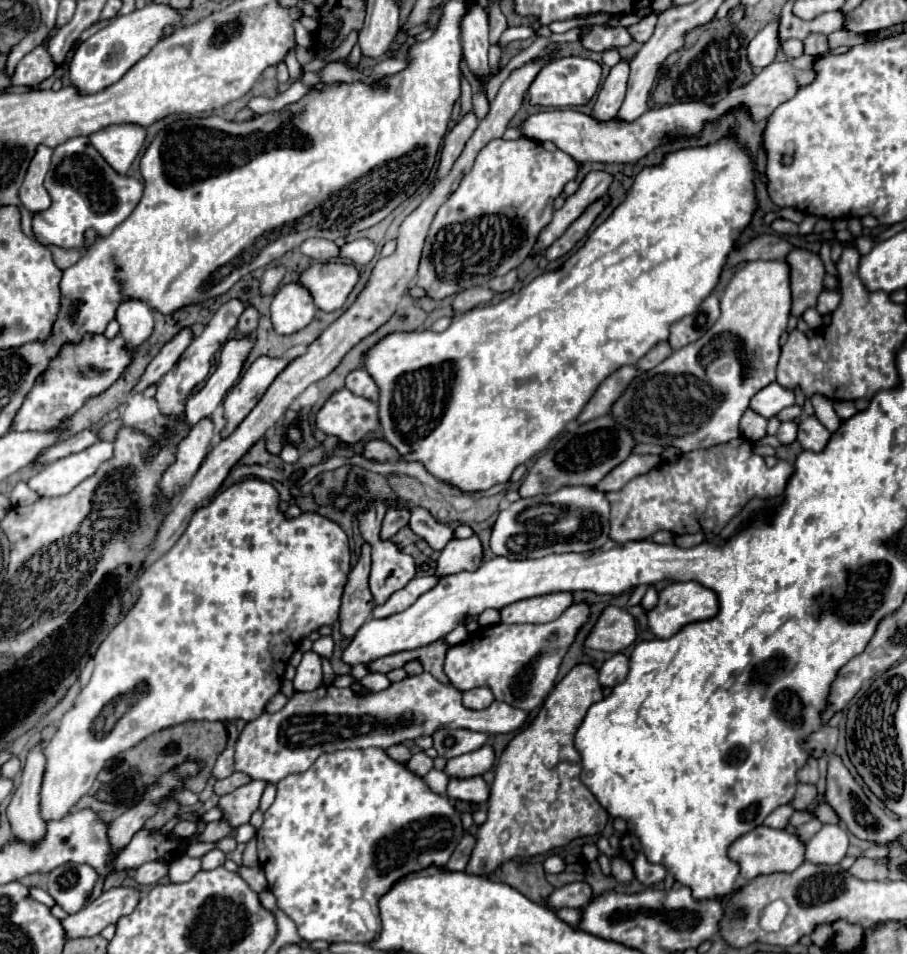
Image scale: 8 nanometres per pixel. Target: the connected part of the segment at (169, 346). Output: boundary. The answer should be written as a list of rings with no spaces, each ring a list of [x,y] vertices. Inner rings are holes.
[[[181,328],[179,334],[177,334],[175,338],[171,338],[171,340],[161,348],[161,352],[151,360],[151,364],[147,366],[141,382],[135,386],[133,394],[145,390],[149,384],[159,382],[159,380],[175,366],[175,362],[179,360],[179,356],[183,354],[183,350],[191,344],[191,340],[193,340],[191,328]]]

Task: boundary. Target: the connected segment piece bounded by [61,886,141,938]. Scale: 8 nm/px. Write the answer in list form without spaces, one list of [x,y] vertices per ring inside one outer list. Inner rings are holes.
[[[111,888],[99,898],[83,906],[77,914],[61,920],[67,938],[85,938],[99,934],[105,926],[117,924],[119,918],[131,914],[139,902],[139,892],[135,888]]]

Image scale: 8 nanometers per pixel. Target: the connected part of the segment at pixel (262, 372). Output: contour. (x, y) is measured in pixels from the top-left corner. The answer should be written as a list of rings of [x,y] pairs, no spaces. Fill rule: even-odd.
[[[261,356],[251,364],[251,368],[241,376],[241,380],[229,390],[229,394],[223,400],[225,426],[219,432],[221,438],[227,438],[243,422],[243,418],[255,408],[265,390],[271,386],[271,382],[287,364],[289,360],[285,358],[267,358],[267,356]]]

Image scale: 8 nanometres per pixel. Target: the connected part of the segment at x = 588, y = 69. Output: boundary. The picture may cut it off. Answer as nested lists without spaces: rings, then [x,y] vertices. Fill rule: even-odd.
[[[559,58],[549,62],[541,68],[537,78],[529,86],[529,102],[533,106],[547,106],[547,108],[567,108],[567,106],[581,106],[587,104],[601,82],[601,66],[587,58]]]

